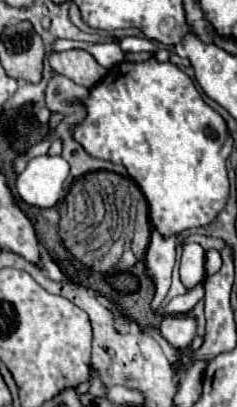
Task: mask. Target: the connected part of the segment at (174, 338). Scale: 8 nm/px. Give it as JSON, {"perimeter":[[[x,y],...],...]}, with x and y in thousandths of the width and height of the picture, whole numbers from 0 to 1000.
{"perimeter":[[[700,774],[675,794],[675,818],[726,853],[810,867],[793,853],[810,843],[810,833],[827,828],[827,784],[802,774],[785,774],[785,779]]]}

